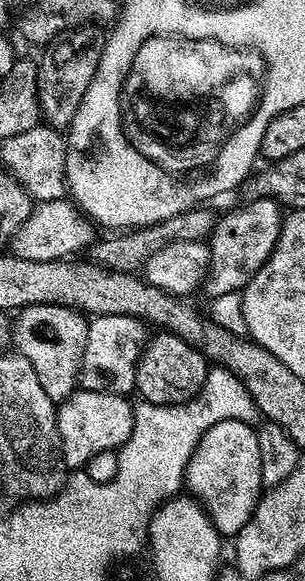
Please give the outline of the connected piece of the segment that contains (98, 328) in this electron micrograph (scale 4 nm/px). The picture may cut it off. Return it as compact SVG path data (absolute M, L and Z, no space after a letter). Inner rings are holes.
M111 314L89 320L89 341L83 350L79 384L87 391L125 396L136 386L136 366L147 341L146 325L130 316Z

